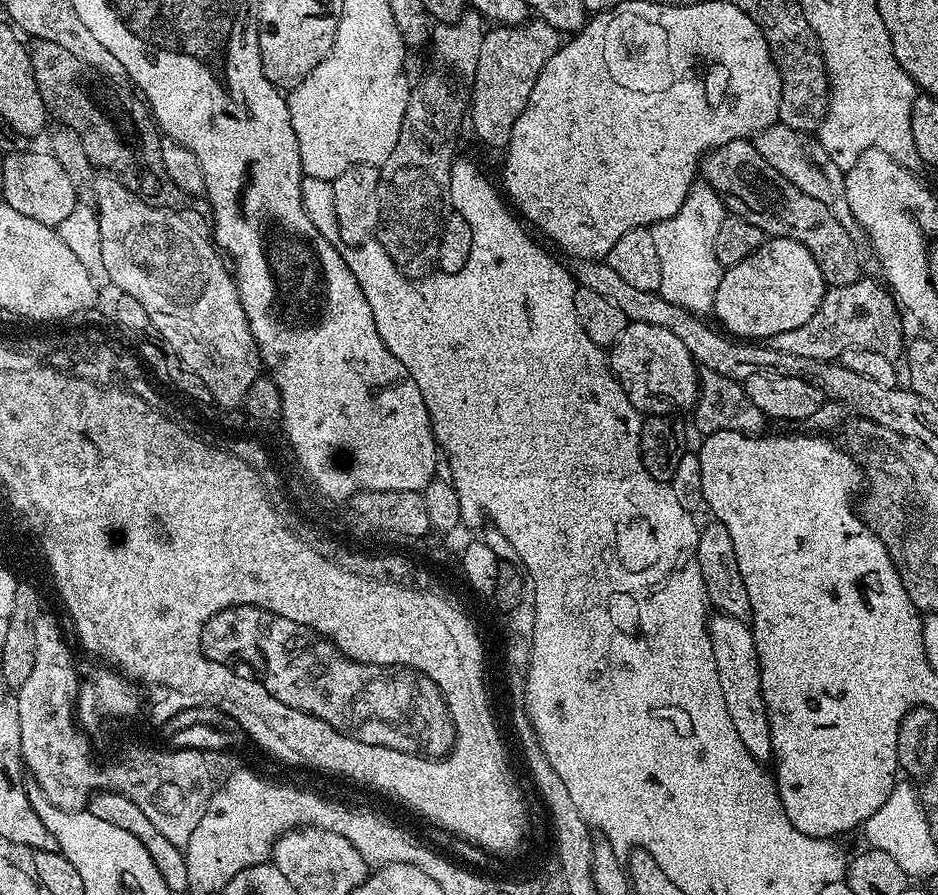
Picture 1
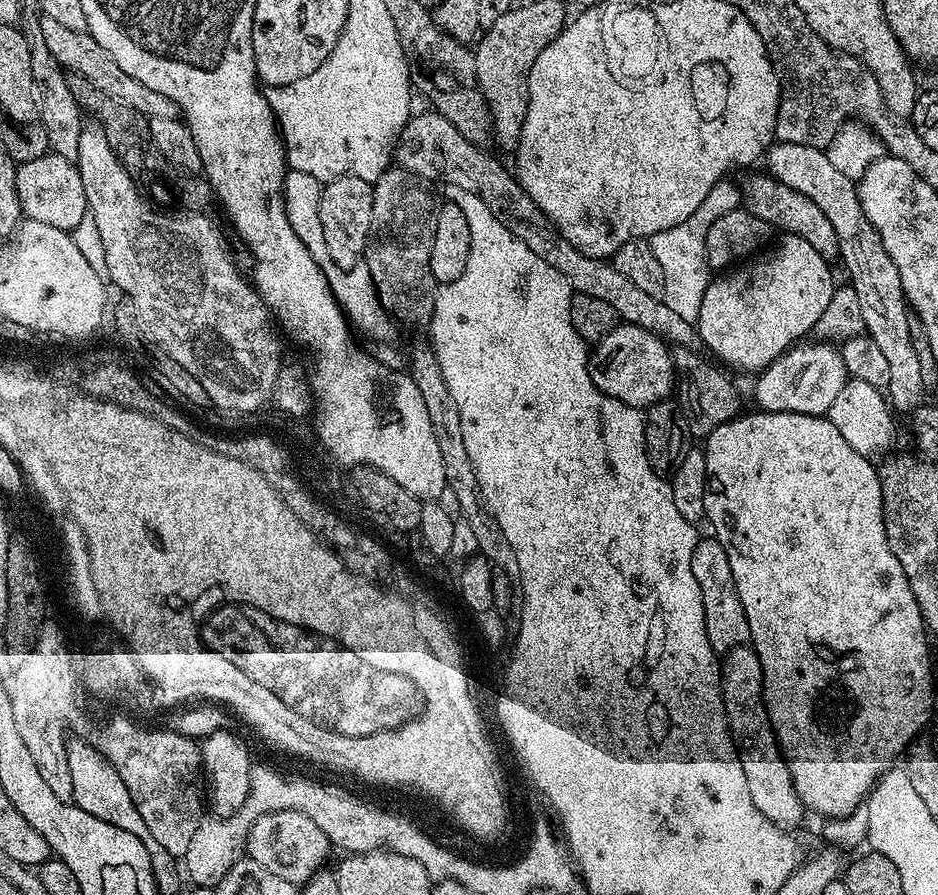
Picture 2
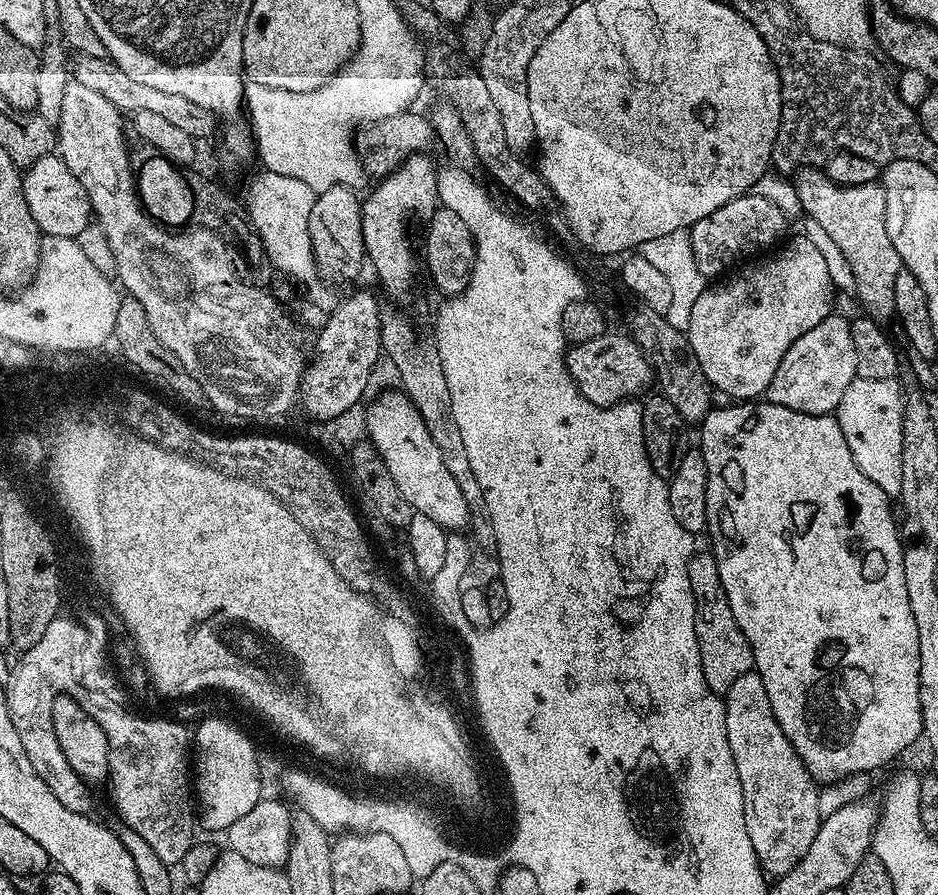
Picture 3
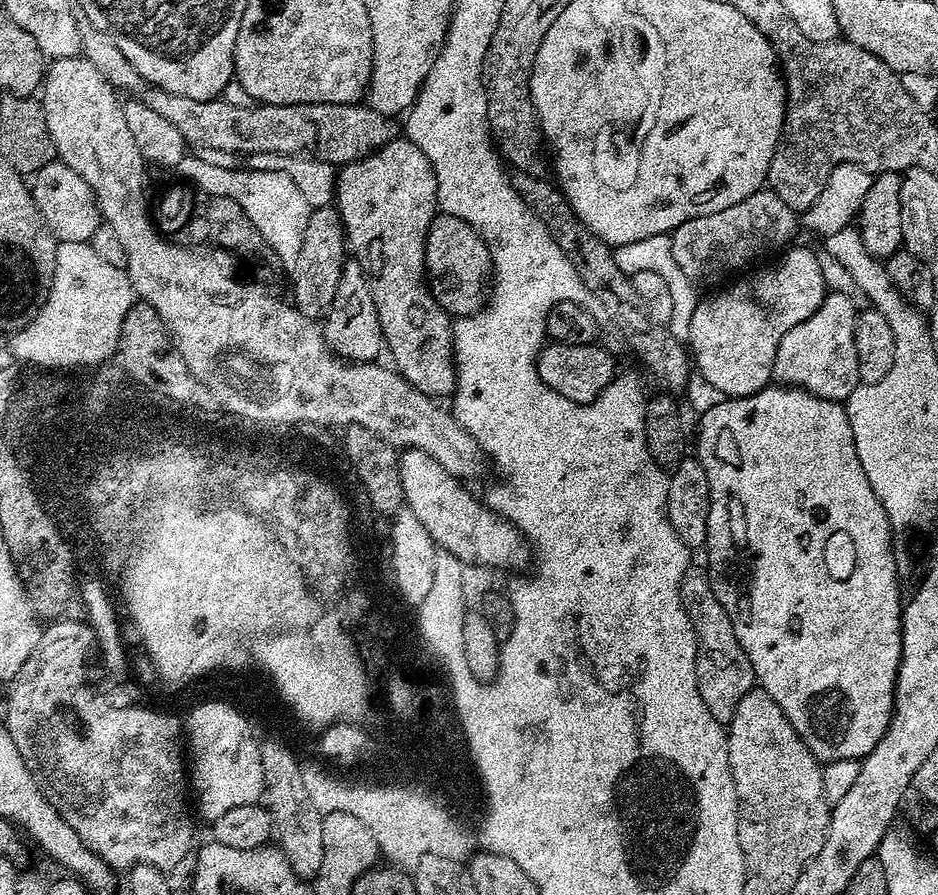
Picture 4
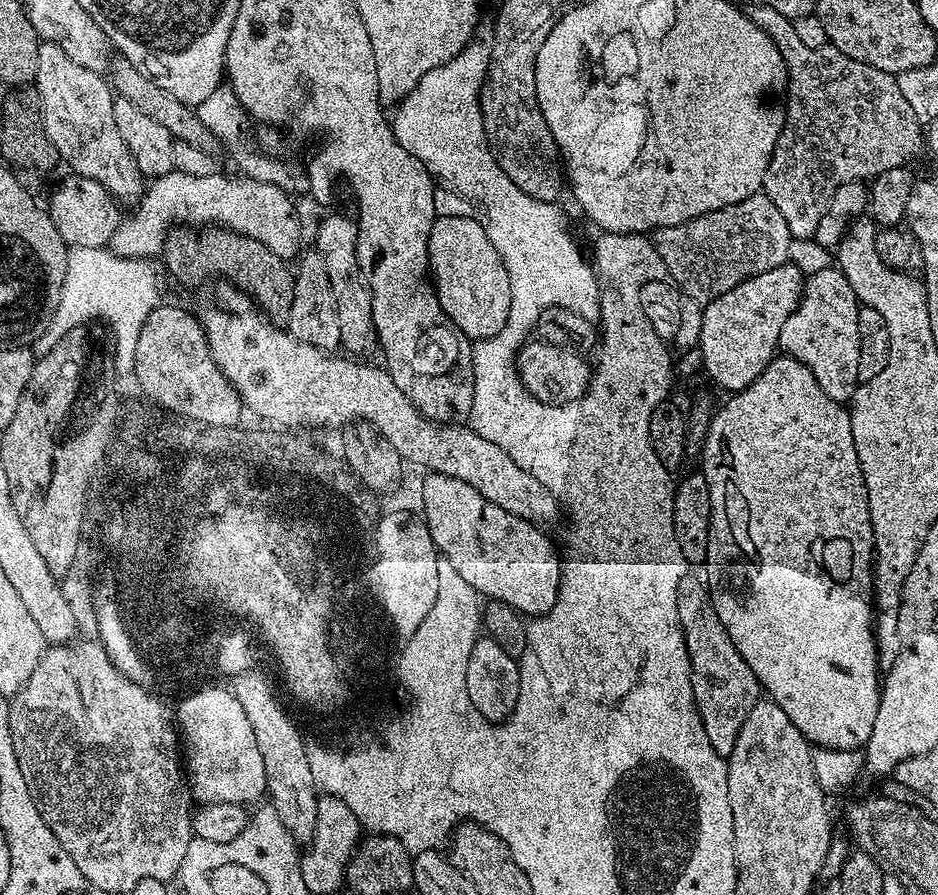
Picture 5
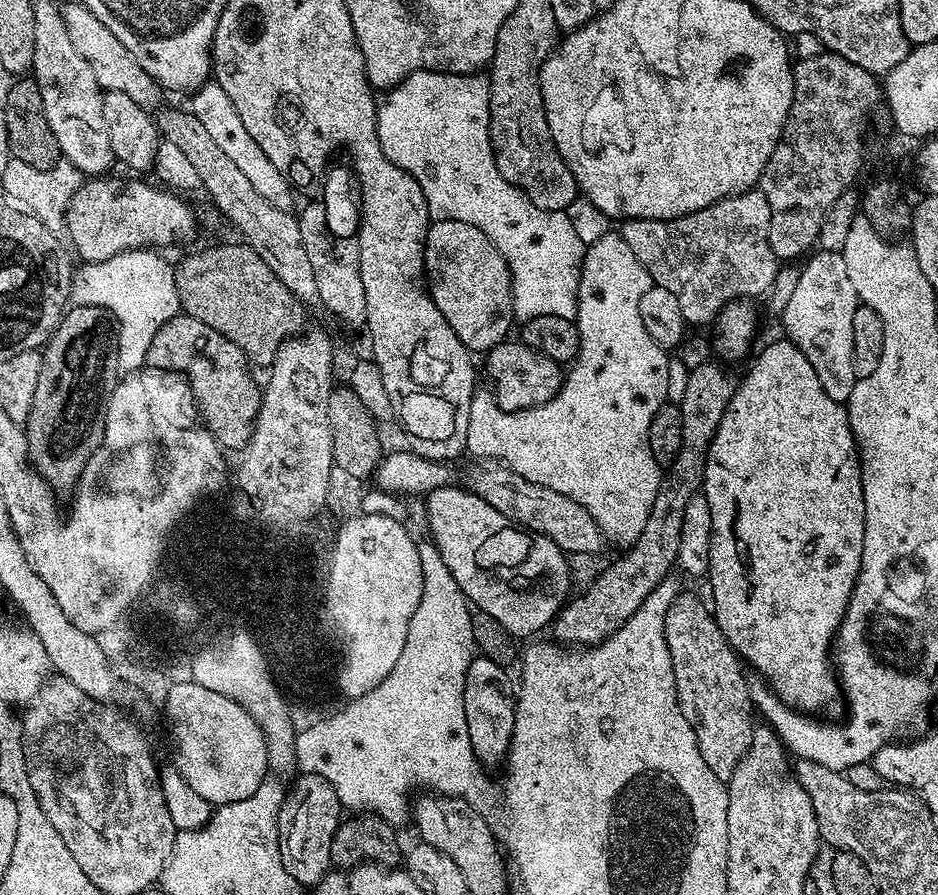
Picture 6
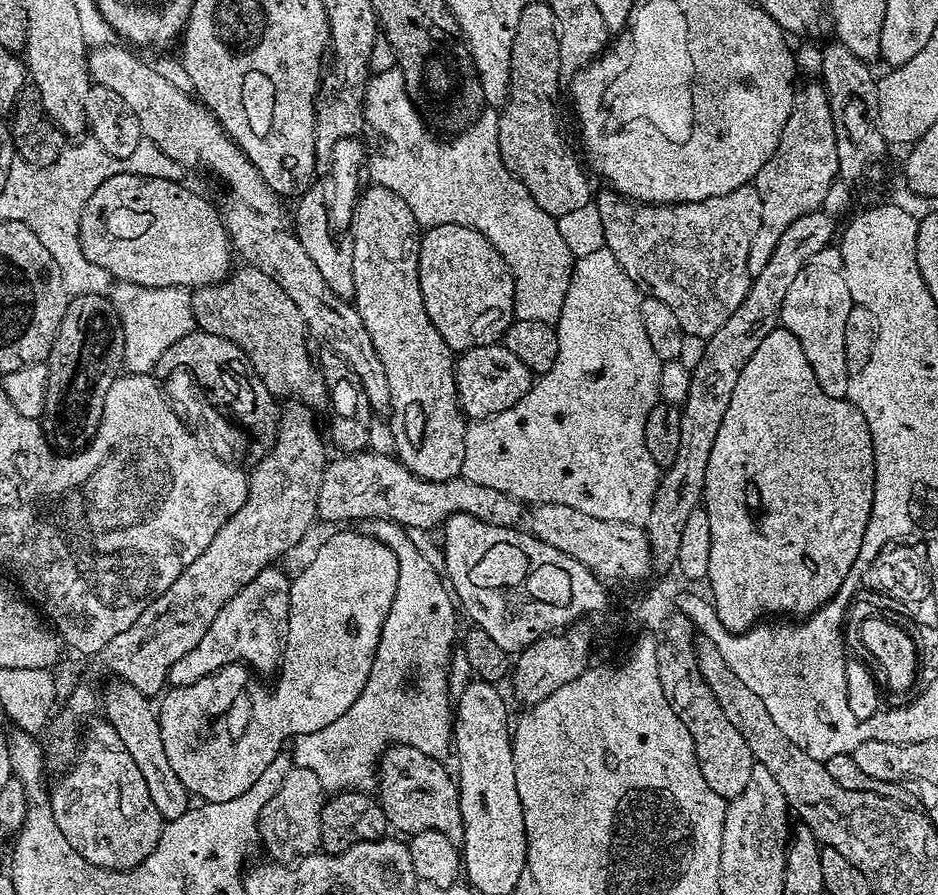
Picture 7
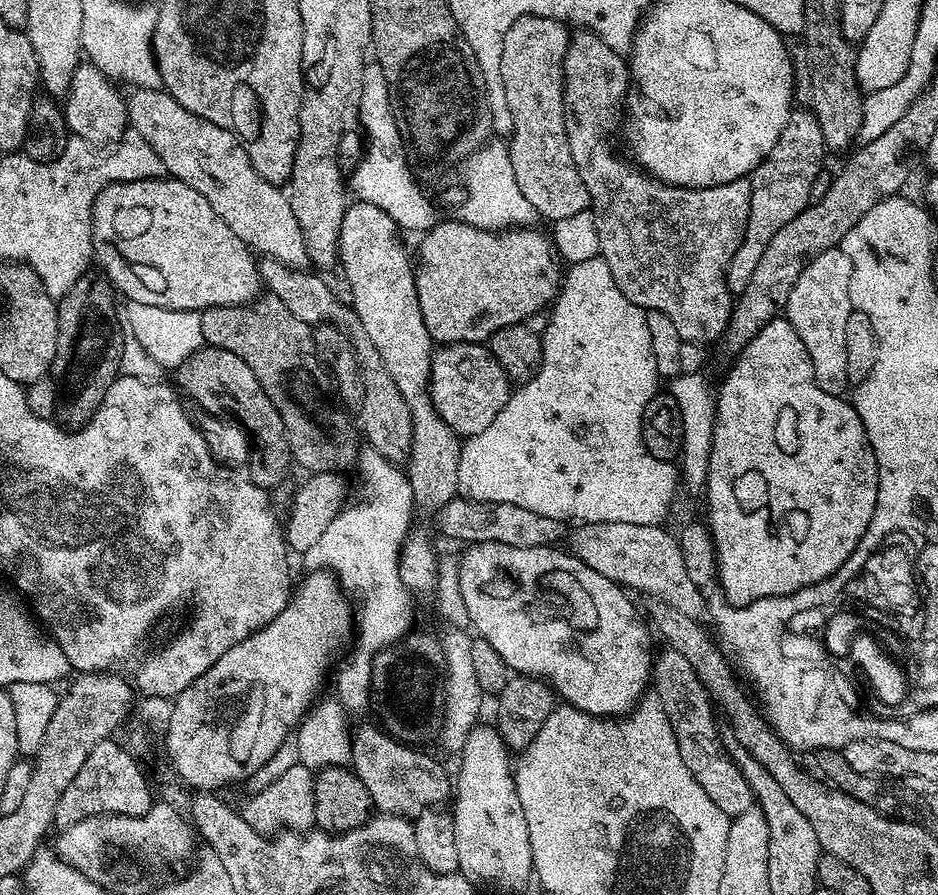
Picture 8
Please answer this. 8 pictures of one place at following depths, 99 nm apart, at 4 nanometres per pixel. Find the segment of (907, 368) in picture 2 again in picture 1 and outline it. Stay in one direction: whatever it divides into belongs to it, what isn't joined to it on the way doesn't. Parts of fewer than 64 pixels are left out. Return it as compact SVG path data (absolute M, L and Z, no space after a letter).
M777 122L766 130L756 133L754 143L758 154L762 154L762 158L766 158L766 162L774 166L774 170L778 170L782 178L786 178L786 182L794 182L794 186L798 186L802 194L818 198L818 202L822 202L822 206L826 206L830 214L834 214L834 218L838 218L838 222L846 226L846 234L850 234L852 240L860 242L865 239L864 231L858 226L854 214L850 214L850 202L846 202L845 169L830 162L830 154L822 150L820 141L815 135L790 130L785 124Z

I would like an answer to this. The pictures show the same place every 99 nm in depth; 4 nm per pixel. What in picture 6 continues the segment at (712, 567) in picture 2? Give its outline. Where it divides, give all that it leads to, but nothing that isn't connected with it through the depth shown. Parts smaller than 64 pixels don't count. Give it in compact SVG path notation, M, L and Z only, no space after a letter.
M677 591L670 610L666 610L664 633L682 714L694 730L702 762L726 782L738 762L742 762L752 741L754 705L748 693L749 677L744 676L745 667L722 634L711 607L692 592Z

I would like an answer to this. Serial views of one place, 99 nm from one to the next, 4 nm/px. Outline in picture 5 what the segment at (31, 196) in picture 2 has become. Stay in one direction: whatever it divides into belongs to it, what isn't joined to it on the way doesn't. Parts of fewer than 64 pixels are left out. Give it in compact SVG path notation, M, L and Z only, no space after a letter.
M68 174L68 177L52 192L46 203L48 217L54 222L54 230L62 234L64 243L74 248L102 248L110 242L122 222L121 205L98 182L85 176Z

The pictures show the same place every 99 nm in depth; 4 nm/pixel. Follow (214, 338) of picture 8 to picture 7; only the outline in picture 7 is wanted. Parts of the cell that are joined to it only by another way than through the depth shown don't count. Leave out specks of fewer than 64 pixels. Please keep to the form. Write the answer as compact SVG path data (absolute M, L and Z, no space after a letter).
M240 266L237 272L236 269L229 271L217 284L195 289L192 309L196 328L234 342L234 346L250 358L272 396L292 396L288 398L305 406L317 406L329 399L314 352L308 349L308 323L286 295L286 290L282 290L270 274L262 274L262 270L251 266Z

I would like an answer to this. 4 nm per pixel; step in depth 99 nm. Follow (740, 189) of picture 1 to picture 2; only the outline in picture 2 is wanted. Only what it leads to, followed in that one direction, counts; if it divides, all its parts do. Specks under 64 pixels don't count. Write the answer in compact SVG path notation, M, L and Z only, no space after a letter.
M763 175L752 176L745 184L742 184L743 207L747 208L750 214L762 218L771 224L773 229L781 233L806 238L806 242L810 242L810 246L814 246L814 250L818 250L822 258L830 262L835 261L840 254L838 236L834 234L834 226L830 226L826 214L822 214L822 210L818 210L818 206L814 206L810 198L798 194L798 190L790 190L790 186L778 182L771 175Z

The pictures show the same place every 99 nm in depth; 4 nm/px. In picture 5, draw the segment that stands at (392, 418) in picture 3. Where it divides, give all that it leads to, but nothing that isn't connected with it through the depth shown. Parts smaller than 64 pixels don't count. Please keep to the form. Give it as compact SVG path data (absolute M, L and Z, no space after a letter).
M437 472L427 473L422 487L422 506L422 519L430 530L437 553L449 560L476 594L482 594L488 600L508 603L514 611L528 618L541 616L550 610L550 606L554 606L556 595L560 592L562 560L560 564L560 556L555 546L548 541L544 533L547 531L543 527L502 510L502 506L494 506L494 502L482 498L474 486L466 486L466 482L461 482L459 478L450 478Z

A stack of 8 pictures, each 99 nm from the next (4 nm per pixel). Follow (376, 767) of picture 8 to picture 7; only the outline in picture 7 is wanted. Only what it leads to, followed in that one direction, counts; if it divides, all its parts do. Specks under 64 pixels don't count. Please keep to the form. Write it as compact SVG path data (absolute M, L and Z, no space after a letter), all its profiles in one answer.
M405 744L389 747L380 757L378 765L378 799L386 814L389 825L409 837L424 830L438 830L446 834L446 838L457 842L463 841L464 823L460 813L460 789L457 781L440 765L441 761L435 756L428 756L422 750L411 748Z

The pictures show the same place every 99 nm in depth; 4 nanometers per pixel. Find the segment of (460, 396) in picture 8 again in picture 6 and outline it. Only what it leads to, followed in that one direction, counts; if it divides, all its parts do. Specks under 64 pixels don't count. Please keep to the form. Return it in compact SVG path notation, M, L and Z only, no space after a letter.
M505 339L504 343L496 344L494 347L488 349L486 359L488 361L485 362L484 368L488 371L489 382L492 383L492 388L490 387L491 399L504 412L521 412L527 408L537 408L546 402L550 402L550 398L554 398L560 392L562 383L561 365L555 360L546 358L546 354L542 354L530 346L521 344L515 339Z

